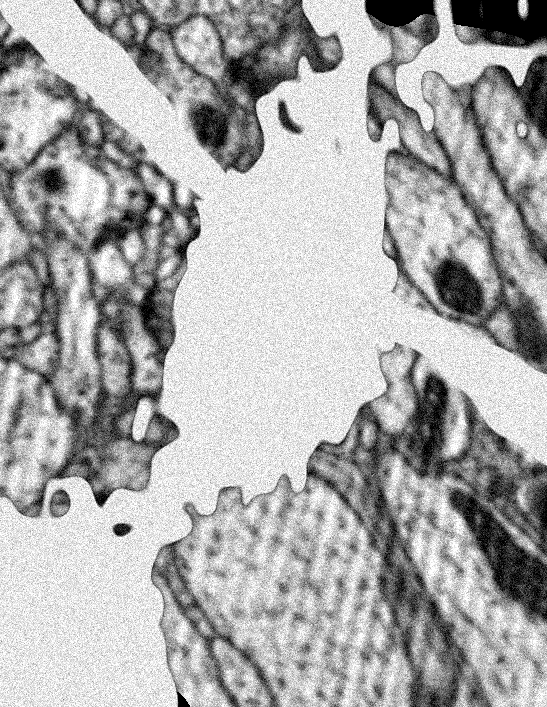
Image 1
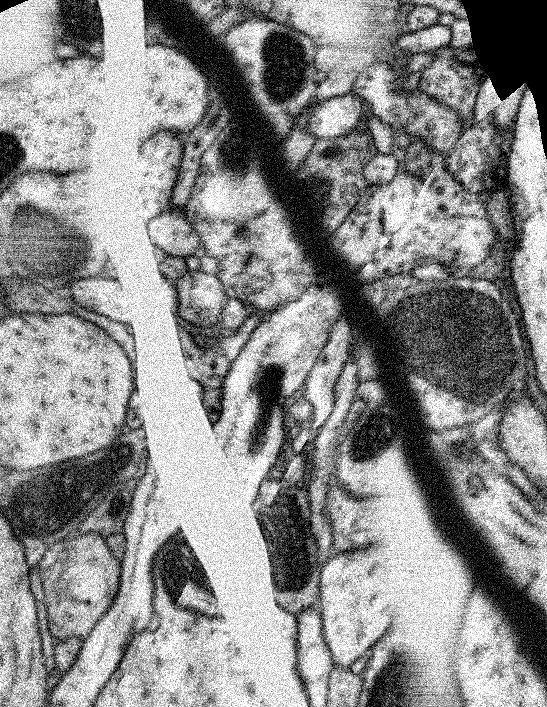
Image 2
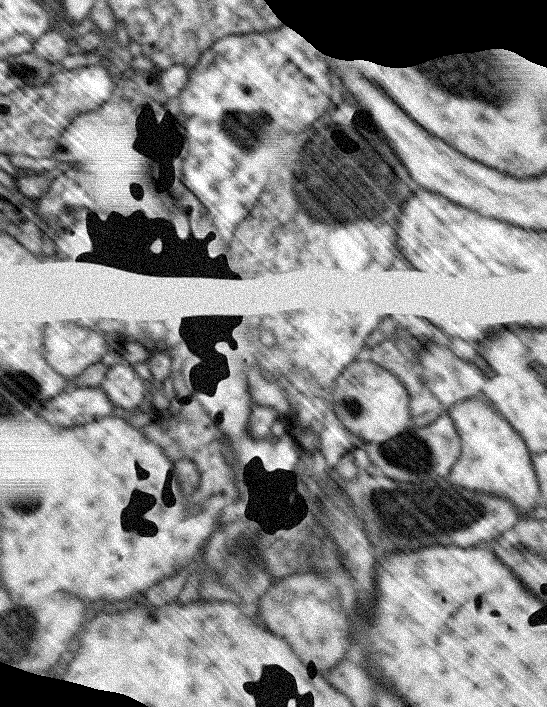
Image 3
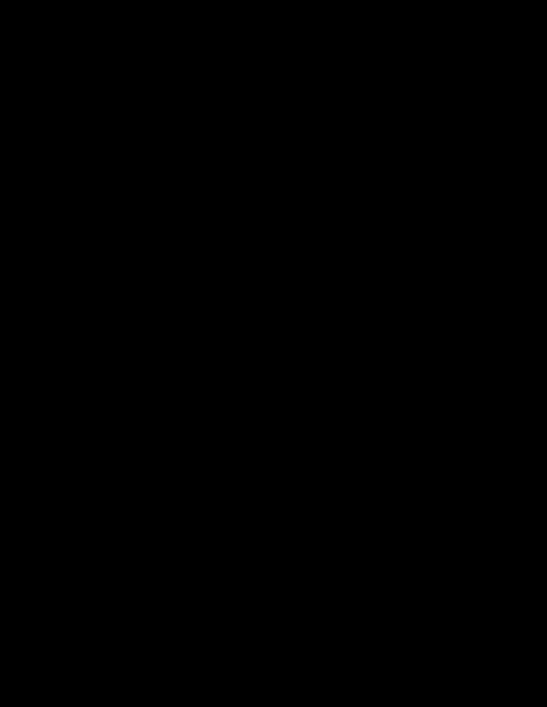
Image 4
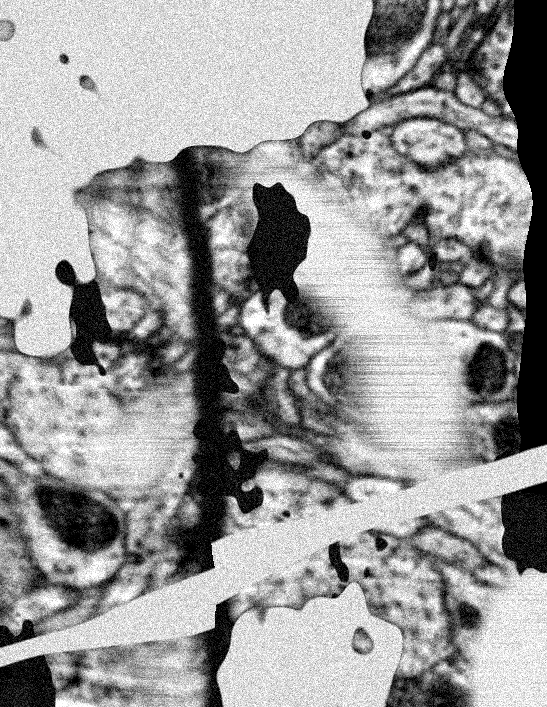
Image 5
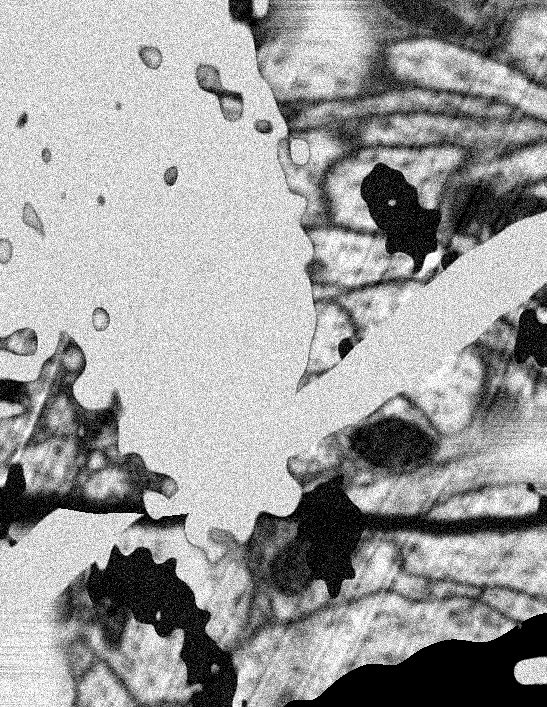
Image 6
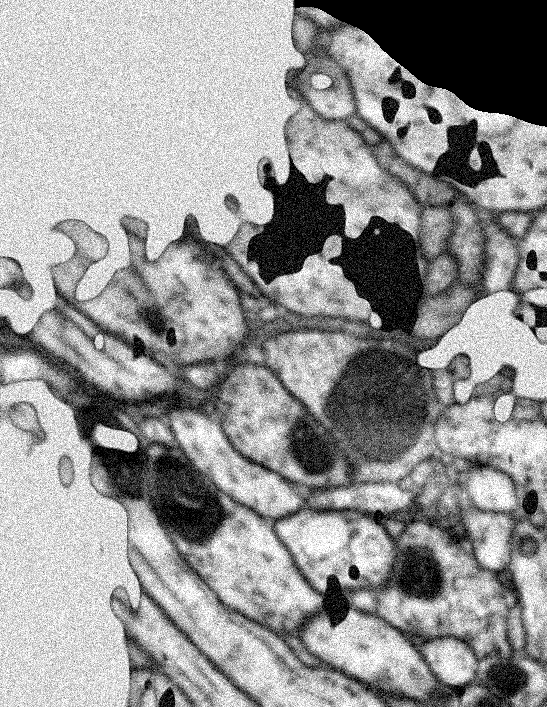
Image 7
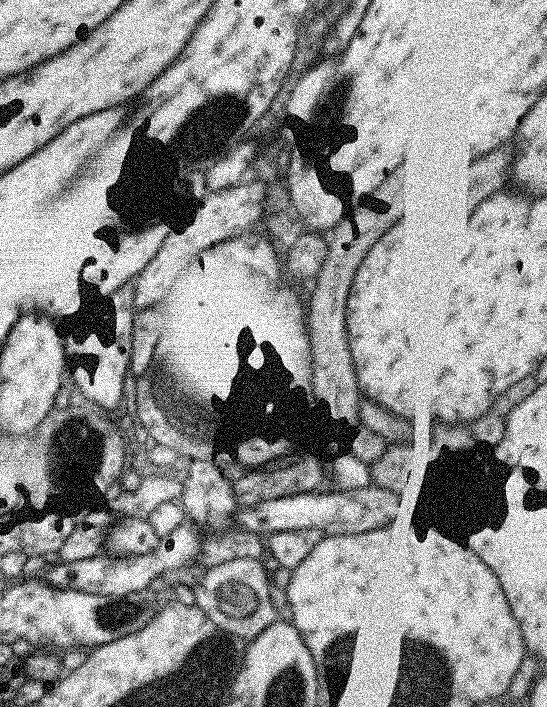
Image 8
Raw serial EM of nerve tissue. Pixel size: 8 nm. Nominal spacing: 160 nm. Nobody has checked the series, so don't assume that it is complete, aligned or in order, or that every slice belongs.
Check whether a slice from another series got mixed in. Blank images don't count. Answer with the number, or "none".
5

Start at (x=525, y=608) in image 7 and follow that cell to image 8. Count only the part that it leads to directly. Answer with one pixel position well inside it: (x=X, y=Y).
(x=98, y=573)

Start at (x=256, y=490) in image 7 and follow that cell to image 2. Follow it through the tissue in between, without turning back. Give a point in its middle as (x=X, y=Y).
(x=362, y=589)

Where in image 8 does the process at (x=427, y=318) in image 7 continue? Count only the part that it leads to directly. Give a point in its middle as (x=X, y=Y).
(x=334, y=388)

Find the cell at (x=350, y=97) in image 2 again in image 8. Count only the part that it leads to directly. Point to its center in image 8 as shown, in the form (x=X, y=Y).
(x=35, y=613)

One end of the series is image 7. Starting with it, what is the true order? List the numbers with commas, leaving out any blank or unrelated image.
7, 8, 1, 6, 3, 2

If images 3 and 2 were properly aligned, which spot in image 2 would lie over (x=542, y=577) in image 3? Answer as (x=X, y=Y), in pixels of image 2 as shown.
(x=310, y=686)

